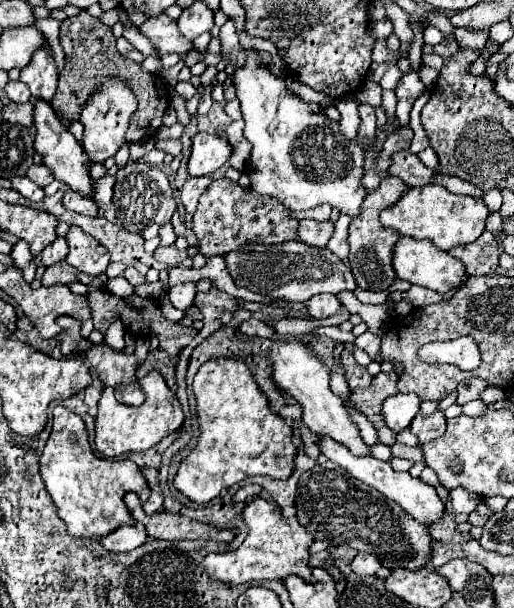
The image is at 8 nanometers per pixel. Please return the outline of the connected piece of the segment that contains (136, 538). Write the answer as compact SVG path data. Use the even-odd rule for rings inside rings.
M58 404L54 408L54 426L50 438L40 456L40 474L52 496L60 518L66 522L72 536L100 538L106 550L126 552L146 542L146 530L142 524L134 524L128 508L122 502L126 492L136 492L140 500L148 500L150 490L142 476L142 470L132 460L104 460L94 456L84 422L78 414ZM132 524L132 526L122 526ZM118 528L118 530L116 530ZM110 532L110 534L108 534Z

